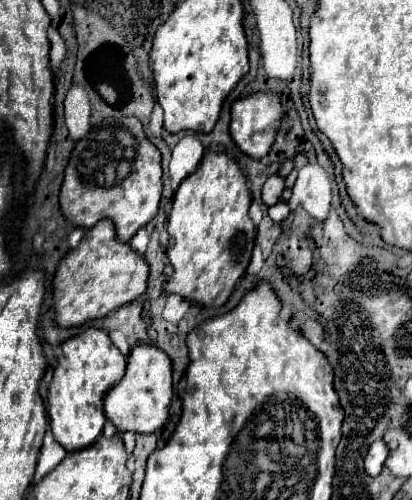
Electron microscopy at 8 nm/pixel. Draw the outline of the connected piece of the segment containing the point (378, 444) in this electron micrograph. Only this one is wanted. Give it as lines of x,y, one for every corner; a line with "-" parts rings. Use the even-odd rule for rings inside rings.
383,439
375,441
371,447
369,447
369,453
365,457
365,471
371,475
371,477
377,477
385,465
385,459
387,459
387,445

